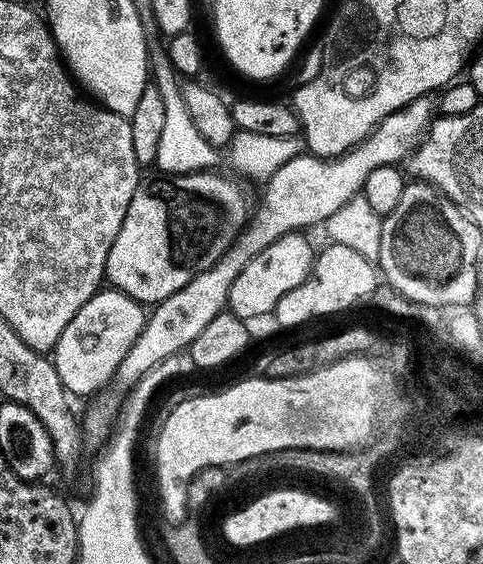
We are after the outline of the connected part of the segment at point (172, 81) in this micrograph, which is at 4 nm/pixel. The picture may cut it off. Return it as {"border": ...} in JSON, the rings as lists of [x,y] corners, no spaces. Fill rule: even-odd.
{"border":[[[166,50],[152,52],[149,57],[149,69],[153,74],[153,84],[159,88],[165,99],[165,131],[161,131],[161,143],[157,147],[155,165],[164,169],[167,175],[182,175],[185,173],[201,173],[212,168],[215,161],[216,146],[201,139],[201,131],[193,127],[193,119],[189,119],[189,111],[185,111],[185,99],[181,99],[180,82],[177,72],[167,57]]]}

